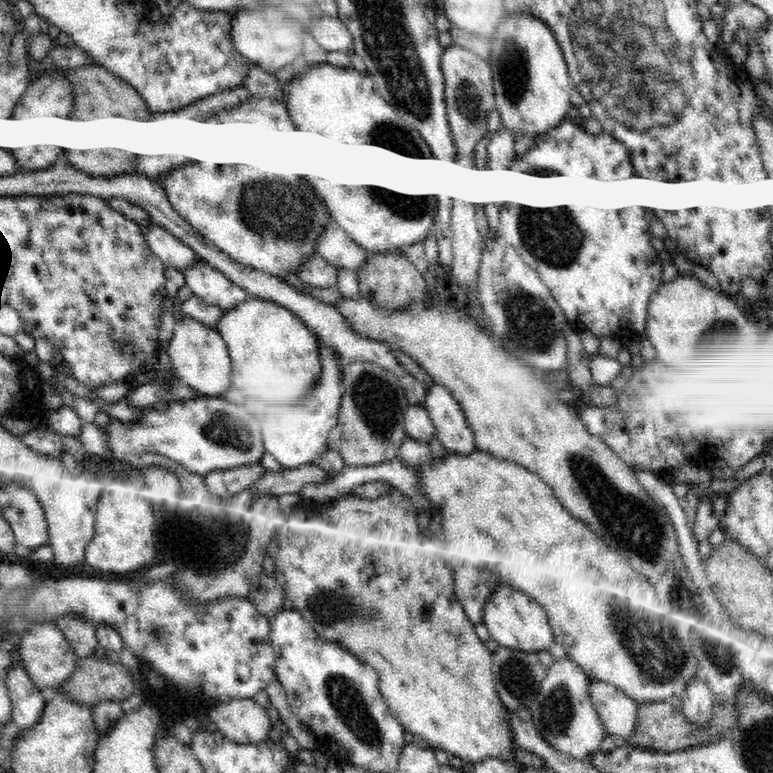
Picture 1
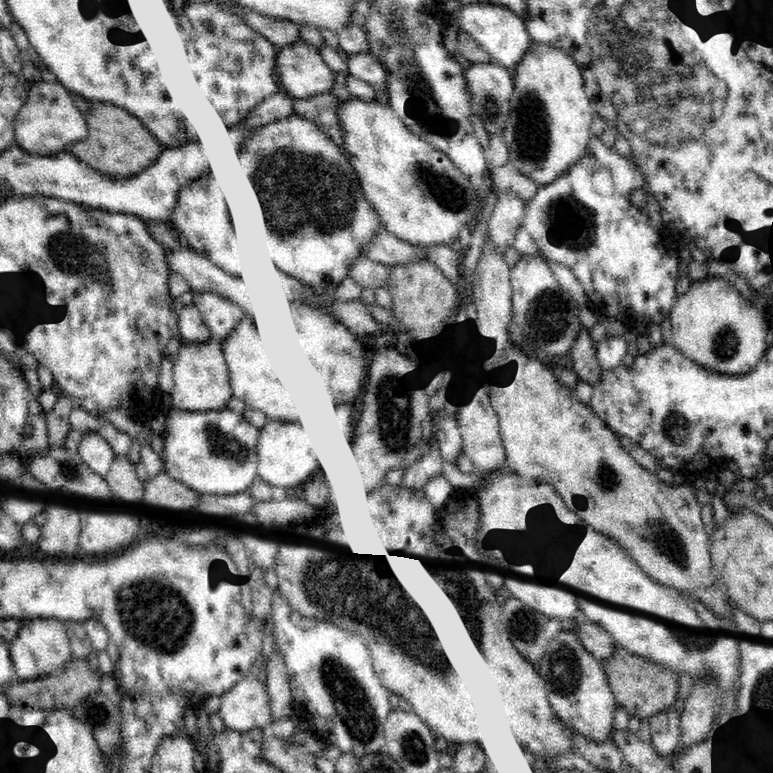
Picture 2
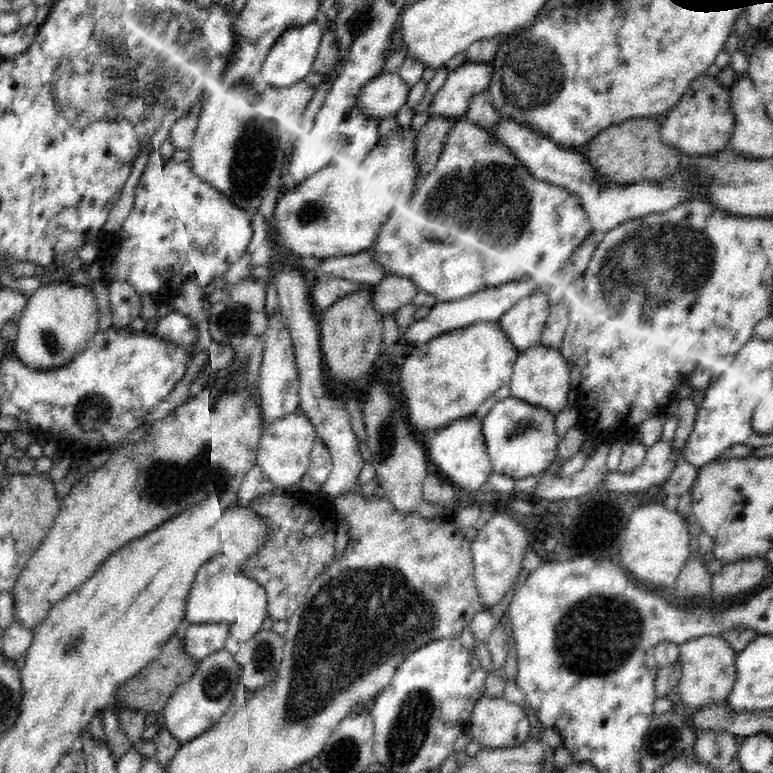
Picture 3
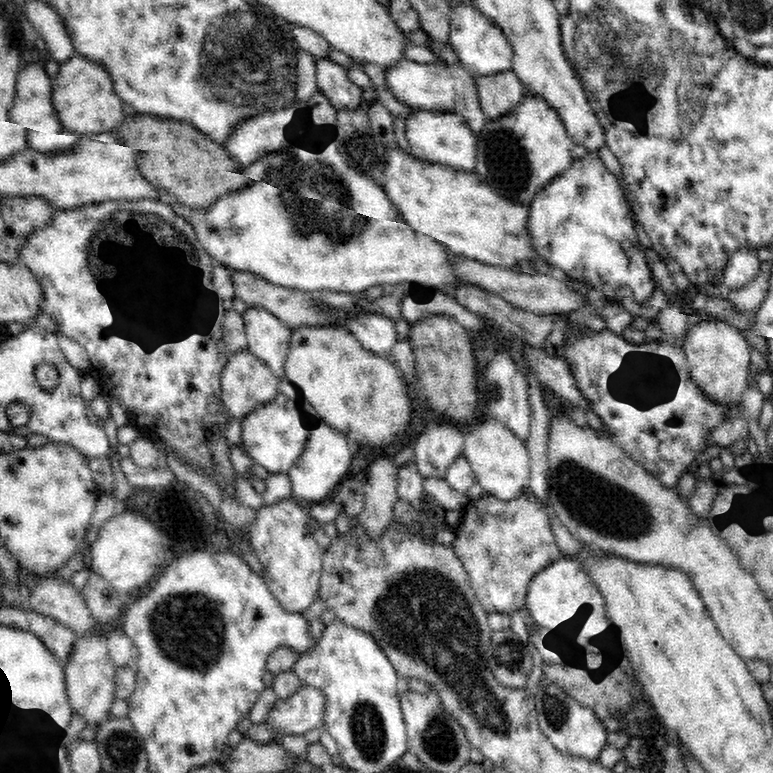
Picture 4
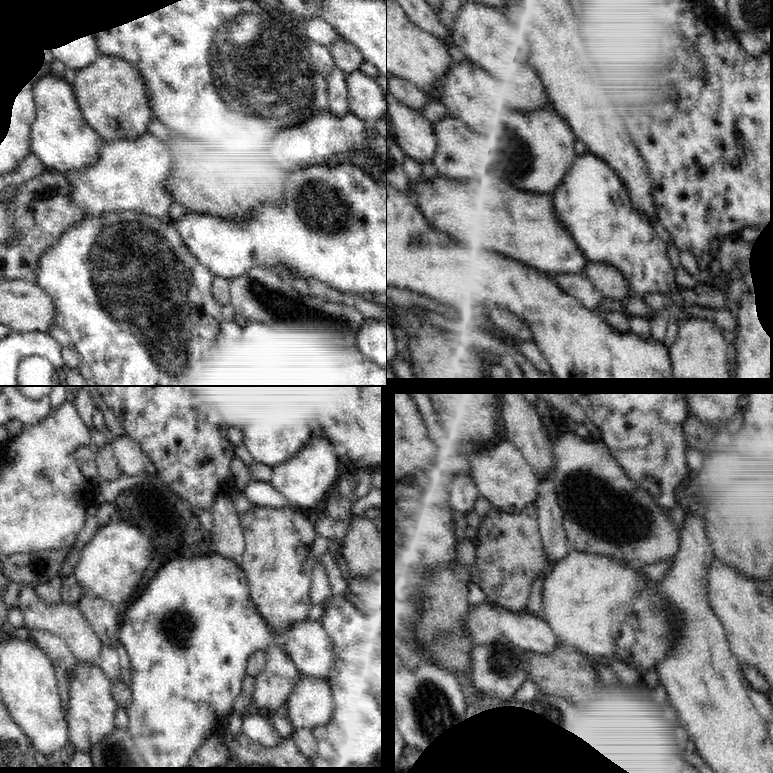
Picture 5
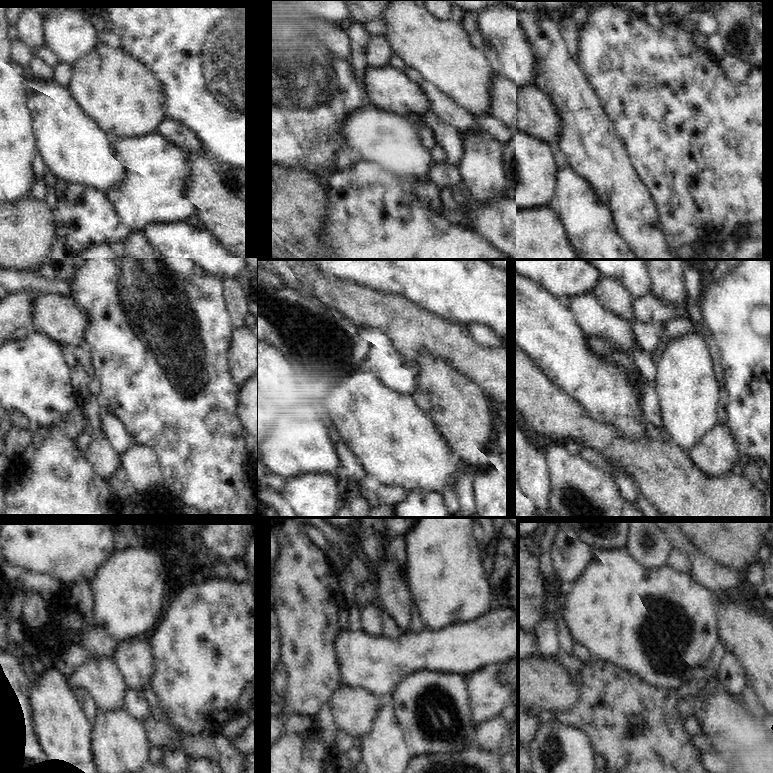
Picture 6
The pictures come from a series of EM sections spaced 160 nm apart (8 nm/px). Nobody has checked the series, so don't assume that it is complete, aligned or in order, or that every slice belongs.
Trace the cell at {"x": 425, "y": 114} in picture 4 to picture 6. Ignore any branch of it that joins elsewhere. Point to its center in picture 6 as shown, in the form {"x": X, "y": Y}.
{"x": 481, "y": 168}

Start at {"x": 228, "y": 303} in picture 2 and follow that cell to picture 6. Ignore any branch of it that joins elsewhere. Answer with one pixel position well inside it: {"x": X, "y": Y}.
{"x": 270, "y": 372}

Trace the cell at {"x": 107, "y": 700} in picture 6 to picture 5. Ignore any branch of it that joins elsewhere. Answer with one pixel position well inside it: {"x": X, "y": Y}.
{"x": 65, "y": 620}

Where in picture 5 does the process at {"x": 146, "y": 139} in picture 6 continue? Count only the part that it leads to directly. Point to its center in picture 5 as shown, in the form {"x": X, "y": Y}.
{"x": 132, "y": 175}

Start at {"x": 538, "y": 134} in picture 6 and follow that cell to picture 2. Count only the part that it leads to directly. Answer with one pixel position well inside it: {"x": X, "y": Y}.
{"x": 490, "y": 86}

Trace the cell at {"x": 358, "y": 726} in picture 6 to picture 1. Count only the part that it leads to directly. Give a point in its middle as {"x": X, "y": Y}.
{"x": 246, "y": 722}

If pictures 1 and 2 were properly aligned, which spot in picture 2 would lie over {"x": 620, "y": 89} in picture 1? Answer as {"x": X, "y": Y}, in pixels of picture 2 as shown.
{"x": 643, "y": 97}

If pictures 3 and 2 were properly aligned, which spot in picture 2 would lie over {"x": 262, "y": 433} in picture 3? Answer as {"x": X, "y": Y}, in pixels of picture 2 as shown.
{"x": 516, "y": 430}

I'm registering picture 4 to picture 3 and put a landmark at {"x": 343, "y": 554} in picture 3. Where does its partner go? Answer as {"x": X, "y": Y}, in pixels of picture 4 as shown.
{"x": 437, "y": 548}

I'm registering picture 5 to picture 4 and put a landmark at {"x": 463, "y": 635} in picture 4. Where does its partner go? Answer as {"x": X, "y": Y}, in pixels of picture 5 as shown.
{"x": 462, "y": 633}

